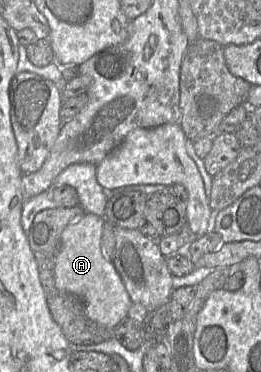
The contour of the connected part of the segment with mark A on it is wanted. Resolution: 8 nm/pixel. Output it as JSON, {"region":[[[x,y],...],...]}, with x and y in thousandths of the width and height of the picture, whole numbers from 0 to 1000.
{"region":[[[330,573],[253,608],[238,624],[234,664],[211,704],[207,755],[226,780],[268,788],[314,809],[341,858],[437,884],[490,849],[510,815],[433,704],[391,677],[398,597],[395,583]]]}

